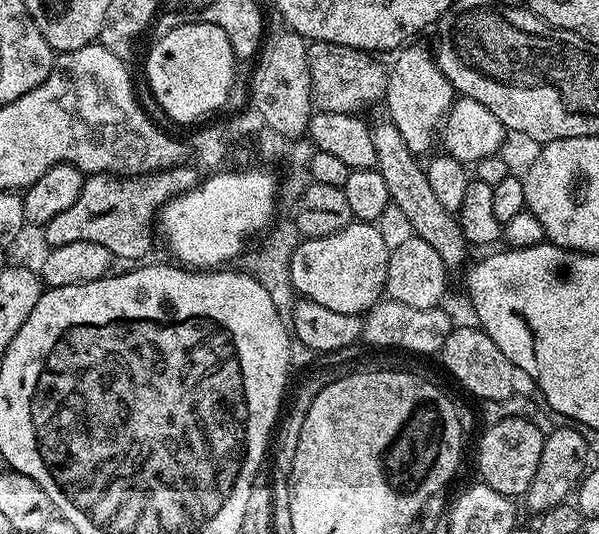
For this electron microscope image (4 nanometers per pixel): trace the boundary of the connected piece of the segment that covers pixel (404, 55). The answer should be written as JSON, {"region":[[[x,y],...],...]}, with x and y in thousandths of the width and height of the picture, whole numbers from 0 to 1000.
{"region":[[[701,79],[683,81],[659,99],[661,114],[651,120],[638,202],[648,208],[669,266],[688,285],[708,285],[721,270],[721,245],[726,240],[730,245],[731,234],[746,219],[765,174],[728,122],[723,92],[694,81]]]}

